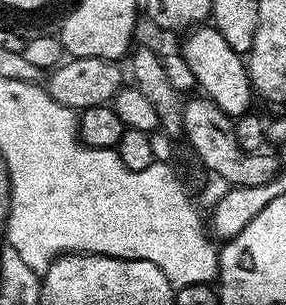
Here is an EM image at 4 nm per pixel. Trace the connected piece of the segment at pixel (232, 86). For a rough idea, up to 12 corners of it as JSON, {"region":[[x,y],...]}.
{"region":[[199,25],[180,54],[201,94],[225,115],[251,110],[243,56],[212,25]]}

